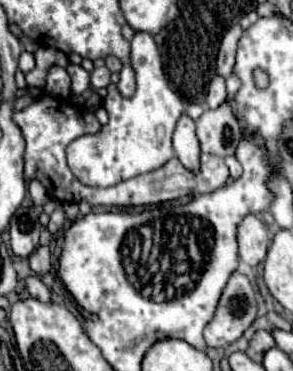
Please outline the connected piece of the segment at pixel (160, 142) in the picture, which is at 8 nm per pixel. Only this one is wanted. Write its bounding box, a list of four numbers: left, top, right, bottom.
[66,34,184,188]

